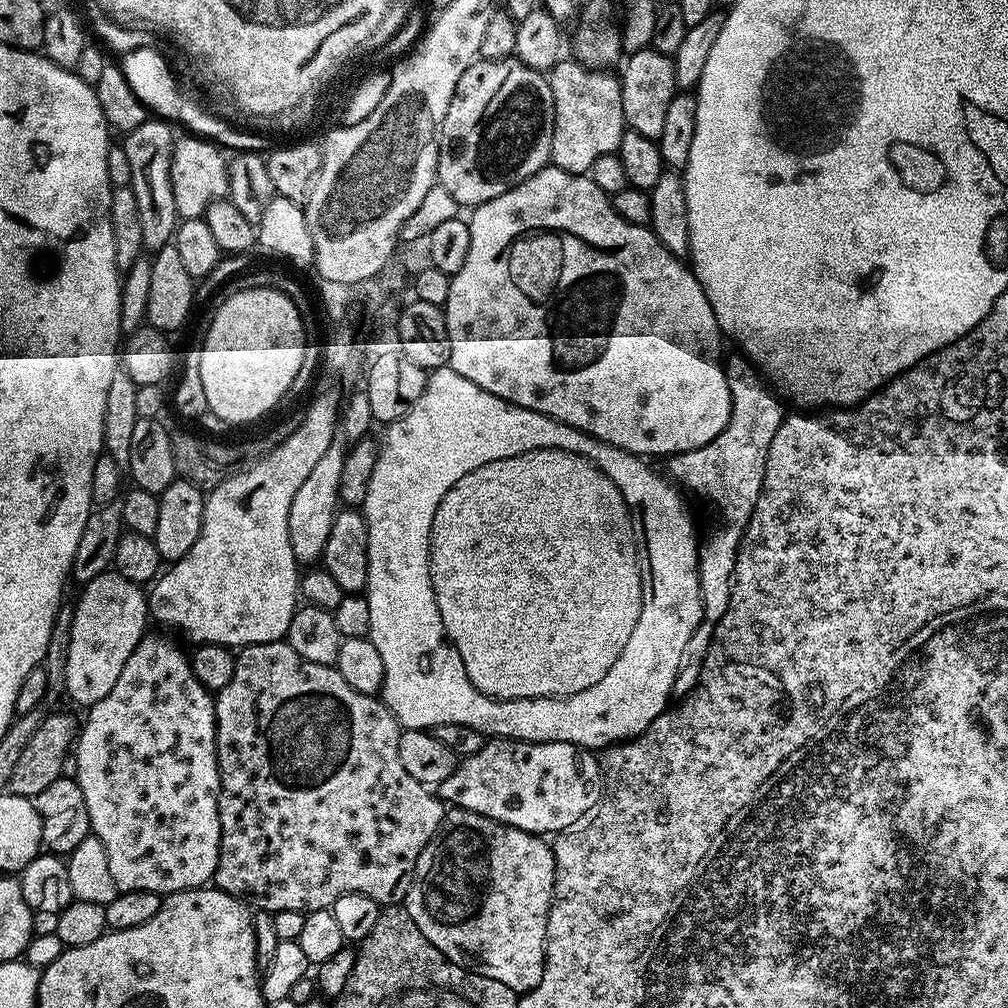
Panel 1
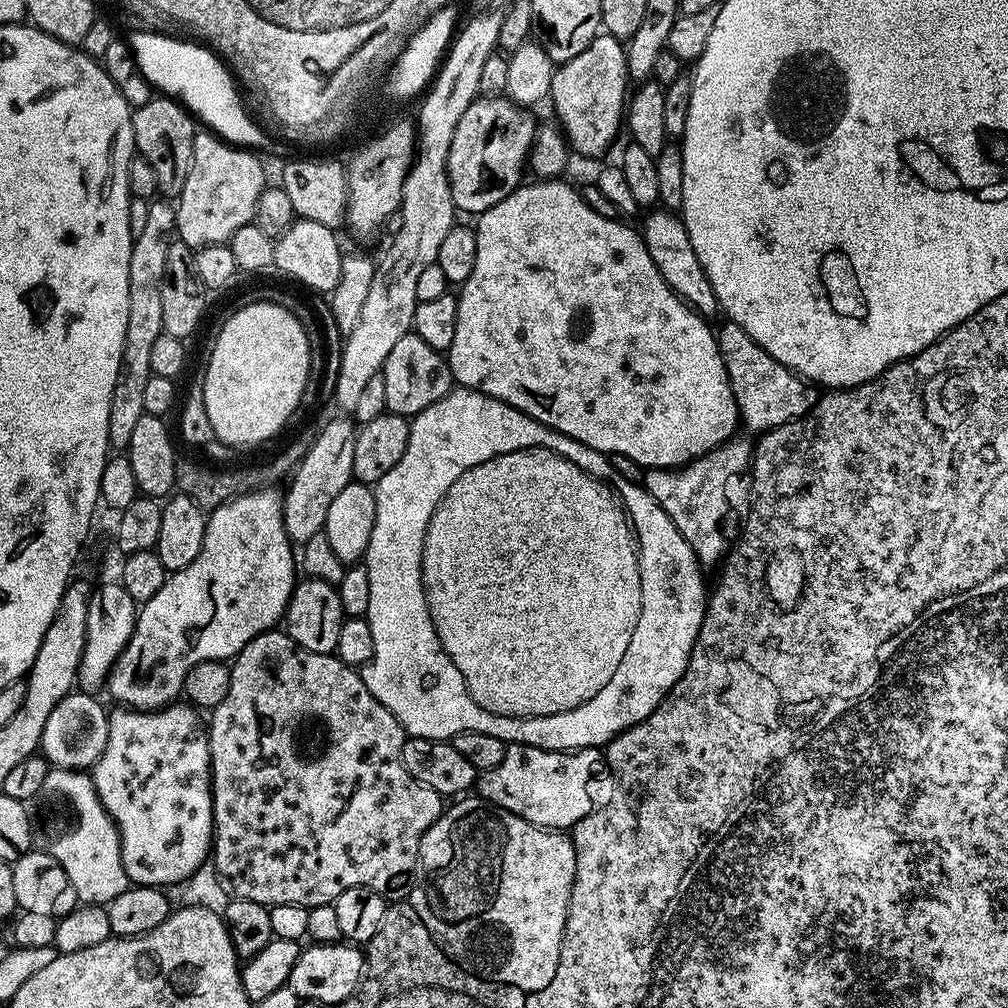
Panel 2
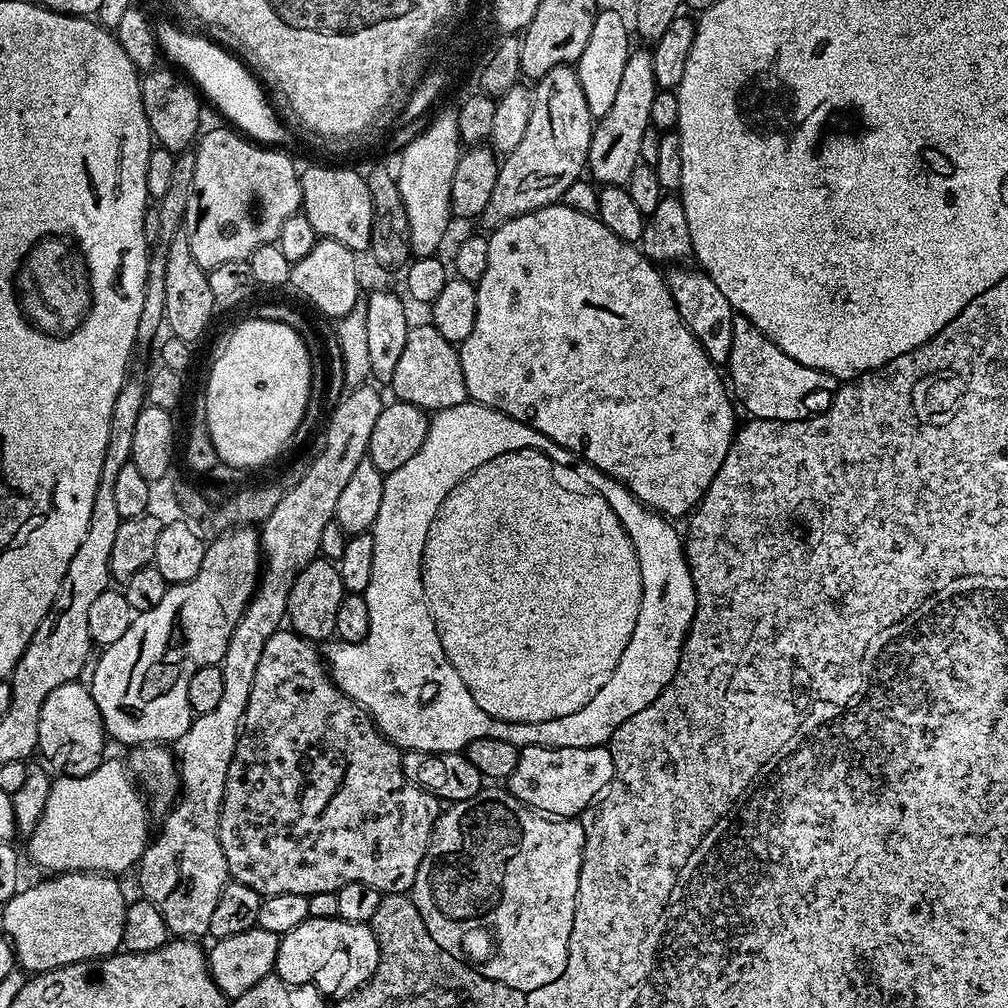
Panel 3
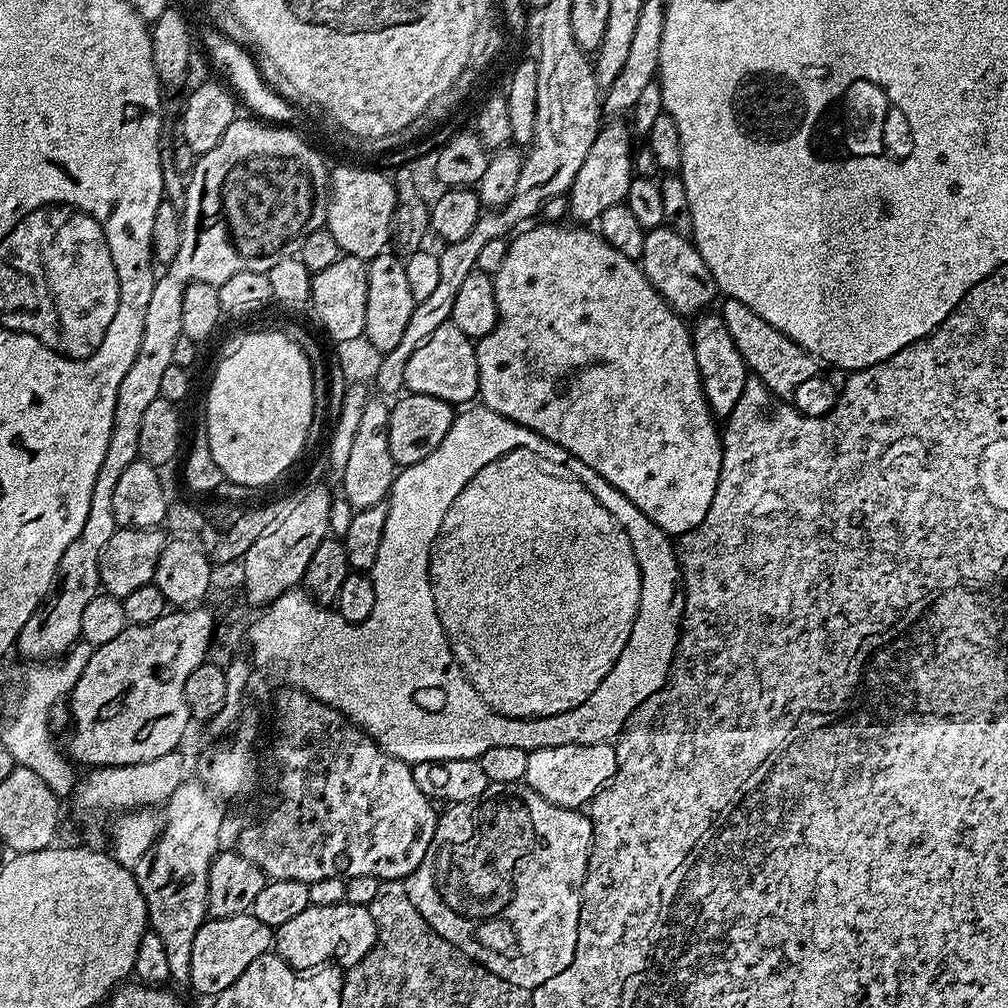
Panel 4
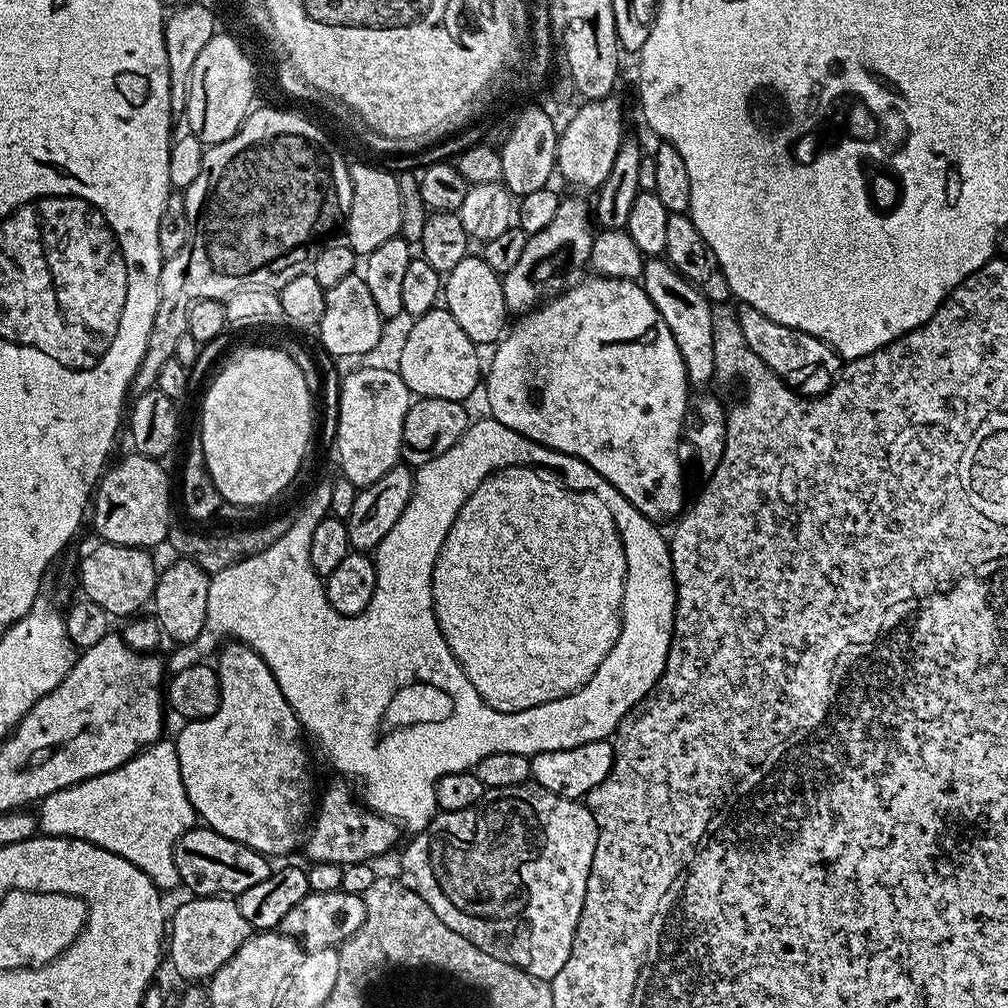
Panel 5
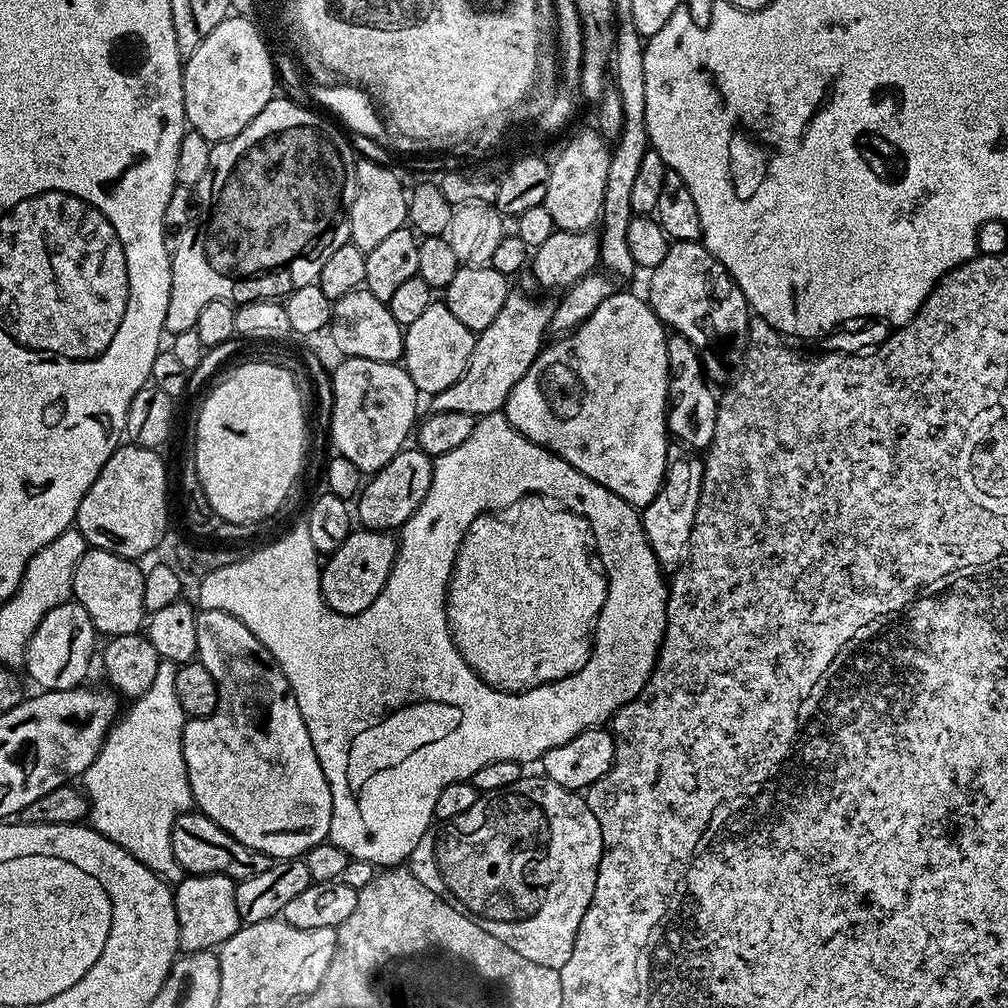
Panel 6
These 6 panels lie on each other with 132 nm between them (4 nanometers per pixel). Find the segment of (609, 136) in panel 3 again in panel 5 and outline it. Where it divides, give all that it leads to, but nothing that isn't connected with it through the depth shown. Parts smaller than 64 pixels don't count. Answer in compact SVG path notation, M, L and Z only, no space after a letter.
M565 195L558 206L558 214L550 221L546 230L538 230L538 234L529 236L522 255L509 272L503 273L502 294L506 298L509 313L523 314L540 307L546 298L560 295L566 287L564 272L571 268L587 265L590 258L590 246L594 235L594 212L583 200L583 195Z

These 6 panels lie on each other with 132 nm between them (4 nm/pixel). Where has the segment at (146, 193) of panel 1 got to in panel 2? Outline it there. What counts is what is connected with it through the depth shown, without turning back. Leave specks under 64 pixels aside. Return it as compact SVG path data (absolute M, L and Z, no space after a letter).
M153 95L146 106L138 106L132 114L136 151L154 170L156 187L166 196L179 195L194 158L194 138L198 131L197 121L177 99L165 95Z

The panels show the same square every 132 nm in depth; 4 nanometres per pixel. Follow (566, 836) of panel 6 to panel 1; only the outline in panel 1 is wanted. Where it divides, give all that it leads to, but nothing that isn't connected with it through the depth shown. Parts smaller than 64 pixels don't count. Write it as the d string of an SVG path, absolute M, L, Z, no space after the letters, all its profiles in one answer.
M449 807L444 814L444 820L440 824L440 831L436 837L422 850L422 854L416 863L416 870L410 877L406 907L414 926L422 930L422 934L437 950L450 962L467 968L470 972L477 972L483 976L494 978L506 986L510 986L518 994L529 992L536 988L538 982L542 982L544 973L544 939L546 938L546 926L548 925L548 911L552 905L552 891L554 890L554 878L556 877L556 859L552 853L552 845L543 835L526 830L518 830L509 824L503 824L497 820L486 818L482 814L474 814L465 808Z

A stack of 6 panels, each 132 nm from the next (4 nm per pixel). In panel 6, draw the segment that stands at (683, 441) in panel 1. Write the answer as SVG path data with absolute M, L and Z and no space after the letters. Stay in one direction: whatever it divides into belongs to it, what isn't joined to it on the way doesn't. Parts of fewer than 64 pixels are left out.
M617 290L613 296L606 298L606 302L602 302L602 306L598 306L598 310L594 310L594 314L587 316L581 324L576 325L567 334L553 340L556 340L553 344L551 341L547 346L541 348L540 353L536 355L536 361L530 366L530 370L526 370L526 374L522 374L522 378L518 378L518 386L514 386L514 390L510 390L508 400L502 409L505 418L510 422L510 426L514 426L514 430L521 432L527 440L542 446L558 458L570 462L570 466L574 466L574 470L586 474L586 478L598 482L598 486L610 490L633 508L643 510L647 504L654 502L670 463L670 455L668 456L668 440L670 441L668 430L668 336L664 325L660 323L660 319L648 305L647 299L640 297L639 300L638 297L631 296L624 290Z

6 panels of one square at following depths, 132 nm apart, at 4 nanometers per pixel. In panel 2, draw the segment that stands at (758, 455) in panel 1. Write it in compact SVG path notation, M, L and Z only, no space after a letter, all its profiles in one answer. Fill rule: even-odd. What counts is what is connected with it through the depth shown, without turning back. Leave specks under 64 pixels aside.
M724 322L716 332L716 341L722 354L722 362L728 371L728 381L736 399L736 408L740 412L743 427L748 427L755 434L769 432L771 428L782 426L786 422L796 420L799 416L807 416L808 411L816 404L818 392L809 381L797 376L782 362L770 358L742 326ZM733 438L717 448L711 448L705 456L691 460L681 468L649 468L643 473L642 487L662 506L662 510L678 526L678 534L686 538L690 550L696 555L696 560L705 569L715 569L730 551L730 545L738 532L738 517L750 499L750 469L754 451L751 443Z

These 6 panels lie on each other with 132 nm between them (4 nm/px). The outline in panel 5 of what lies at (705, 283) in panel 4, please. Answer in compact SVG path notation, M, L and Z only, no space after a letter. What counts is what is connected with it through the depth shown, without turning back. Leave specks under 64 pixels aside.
M664 258L645 259L642 283L650 302L654 302L658 314L662 314L662 322L666 322L666 326L670 326L670 334L674 334L674 346L678 346L678 354L682 354L689 385L710 383L716 376L713 301L707 300Z

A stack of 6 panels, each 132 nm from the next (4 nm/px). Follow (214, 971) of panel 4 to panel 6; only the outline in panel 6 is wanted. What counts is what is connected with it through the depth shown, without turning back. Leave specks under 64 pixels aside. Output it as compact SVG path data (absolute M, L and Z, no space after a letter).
M188 874L175 885L178 934L184 952L207 952L219 949L221 944L225 944L242 927L236 905L236 886L237 881L222 874L213 876Z

